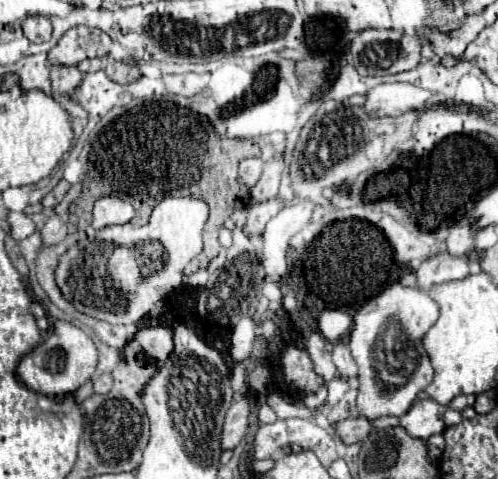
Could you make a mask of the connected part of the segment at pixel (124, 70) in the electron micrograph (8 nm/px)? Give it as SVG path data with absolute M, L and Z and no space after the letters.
M107 57L105 61L105 73L109 75L111 81L119 83L119 85L127 85L127 83L133 83L137 81L141 75L139 75L139 69L135 65L125 65L125 63L119 63L115 61L113 57Z

